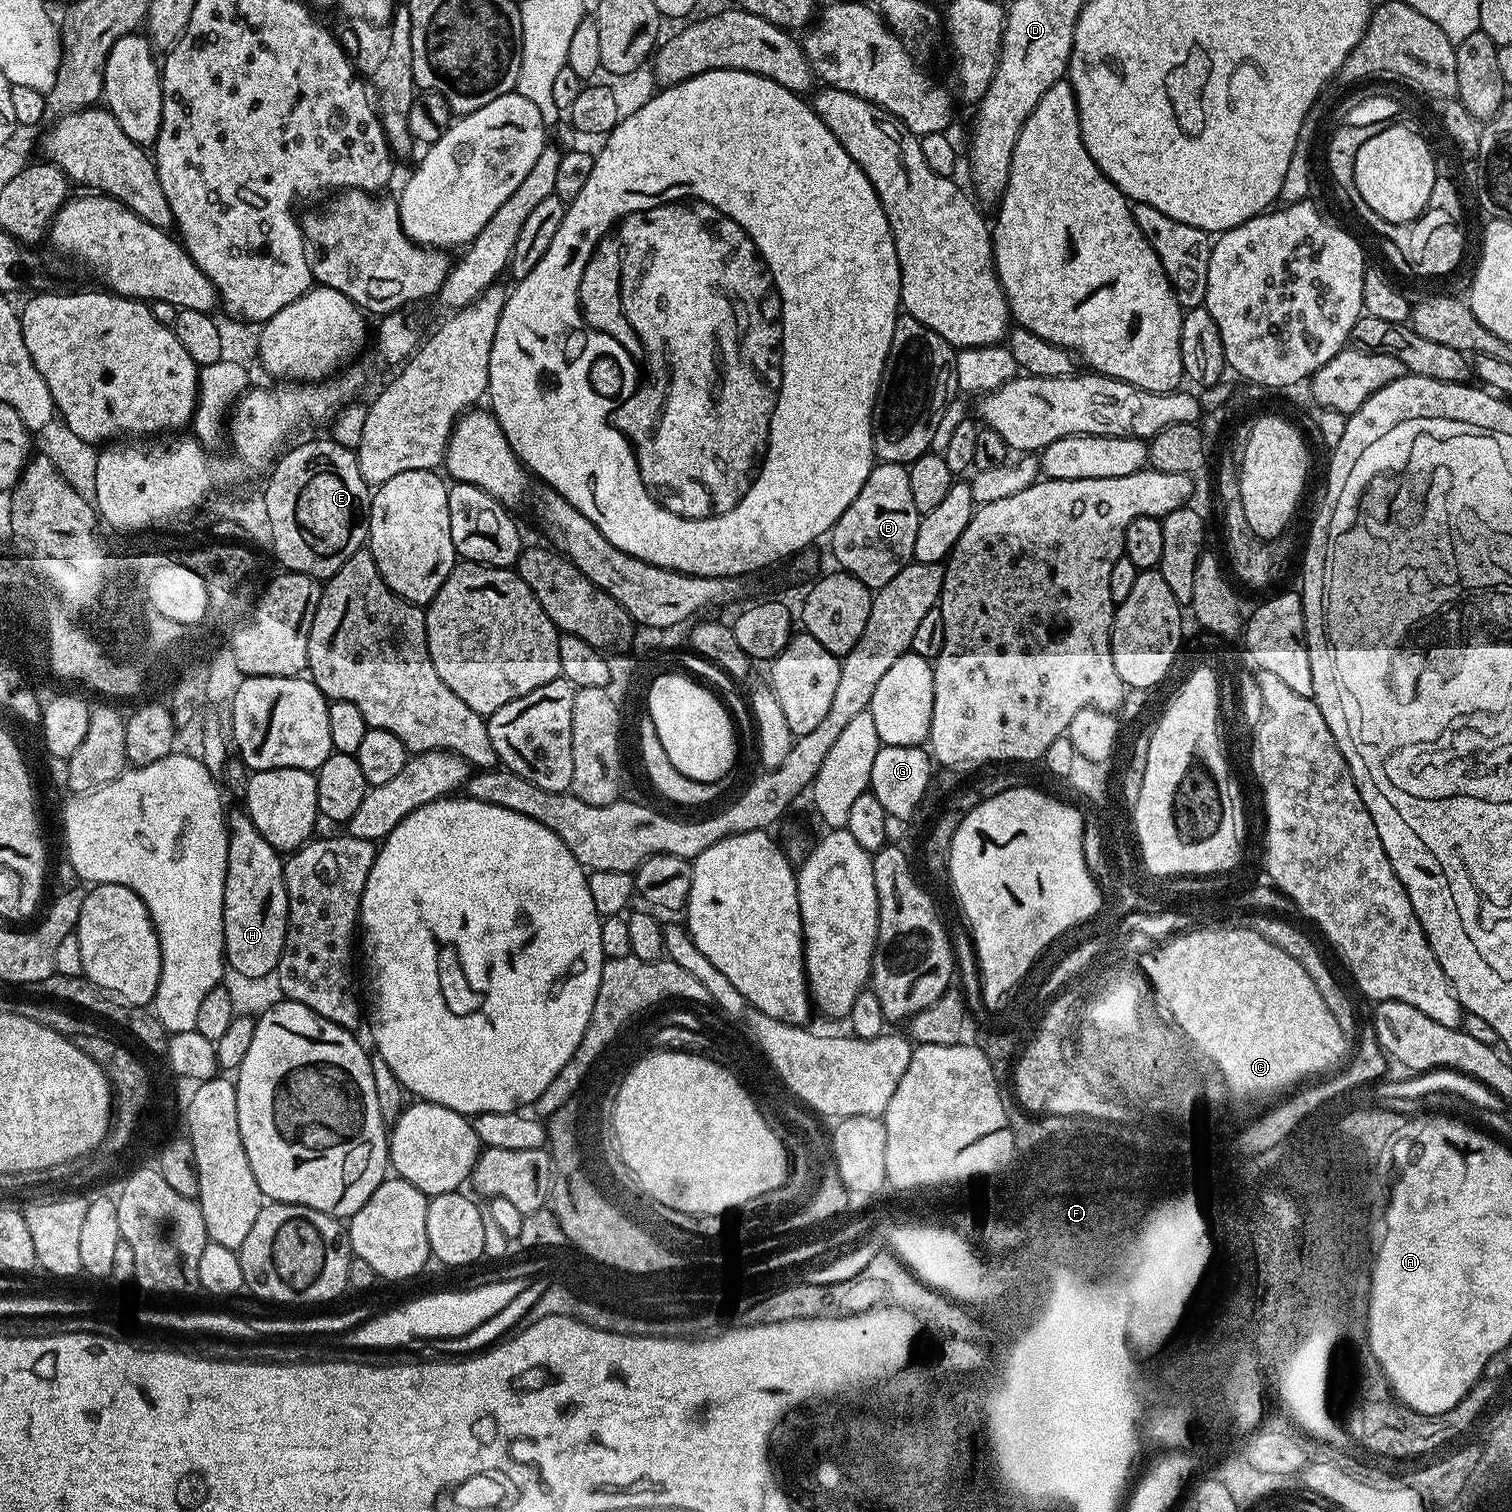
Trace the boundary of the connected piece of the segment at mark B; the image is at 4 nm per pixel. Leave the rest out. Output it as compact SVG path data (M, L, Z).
M880 462L866 478L858 498L832 527L832 556L839 567L870 590L886 586L894 574L913 563L914 538L918 534L921 512L910 494L908 470L902 464Z

